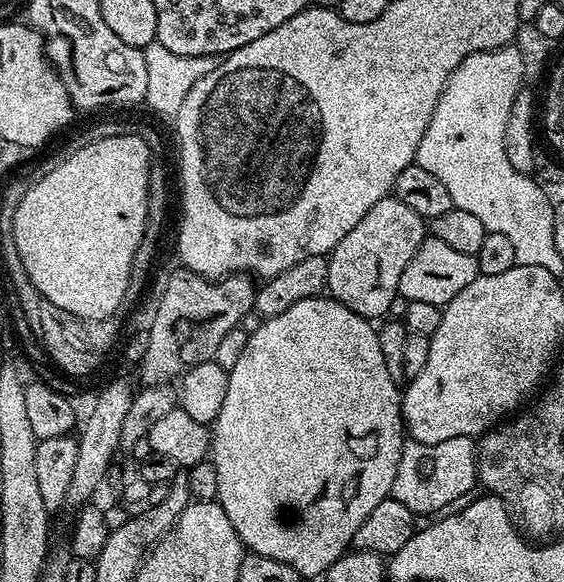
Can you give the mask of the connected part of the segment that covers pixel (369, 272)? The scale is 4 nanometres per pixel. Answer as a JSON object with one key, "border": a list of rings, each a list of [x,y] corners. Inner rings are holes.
{"border":[[[395,197],[378,201],[378,205],[374,205],[374,209],[370,209],[370,213],[366,213],[366,217],[362,217],[362,221],[358,221],[358,225],[354,225],[354,229],[350,229],[350,233],[346,233],[346,237],[342,237],[342,241],[338,241],[338,245],[331,248],[327,256],[327,294],[342,305],[346,305],[346,309],[358,313],[363,319],[383,320],[389,314],[387,311],[391,309],[392,302],[397,302],[402,269],[410,265],[410,257],[418,253],[424,238],[426,238],[426,220],[418,213],[414,213],[414,209],[402,205],[402,201],[398,201]]]}

